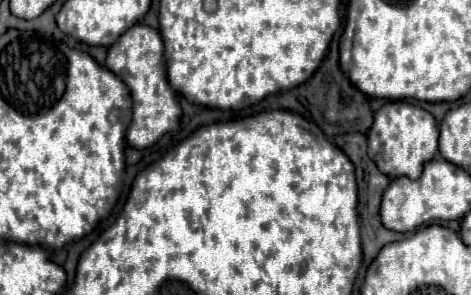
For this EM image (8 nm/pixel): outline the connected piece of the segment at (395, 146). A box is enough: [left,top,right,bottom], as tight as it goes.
[367,101,439,179]

